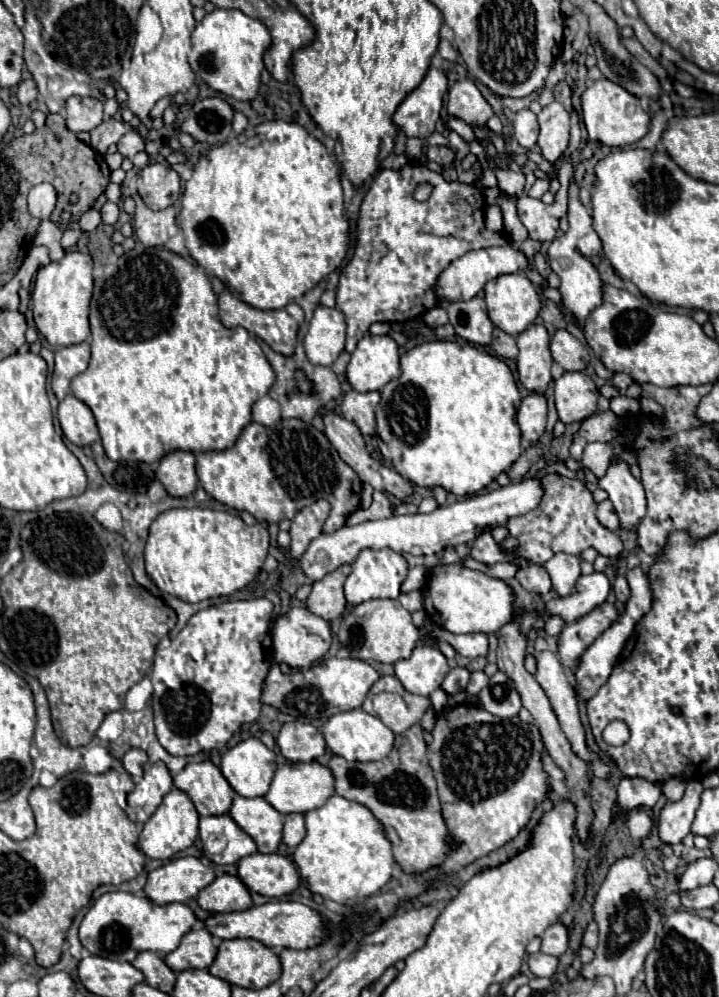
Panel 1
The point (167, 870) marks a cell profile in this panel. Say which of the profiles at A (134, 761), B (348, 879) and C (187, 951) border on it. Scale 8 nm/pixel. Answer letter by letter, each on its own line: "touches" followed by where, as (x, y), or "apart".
A: apart
B: apart
C: apart

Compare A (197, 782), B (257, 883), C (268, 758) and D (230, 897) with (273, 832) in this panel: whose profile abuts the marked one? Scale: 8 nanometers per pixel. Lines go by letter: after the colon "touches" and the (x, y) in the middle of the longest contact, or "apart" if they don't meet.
A: touches (231, 803)
B: touches (268, 852)
C: touches (249, 797)
D: apart

